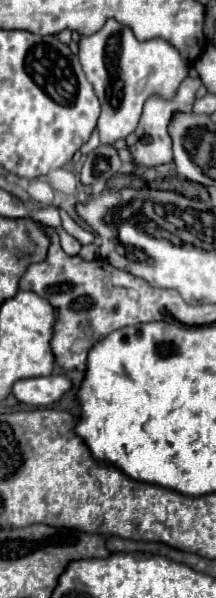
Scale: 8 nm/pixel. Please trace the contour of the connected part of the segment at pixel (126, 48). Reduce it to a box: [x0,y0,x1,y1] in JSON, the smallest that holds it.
[78,18,188,144]

